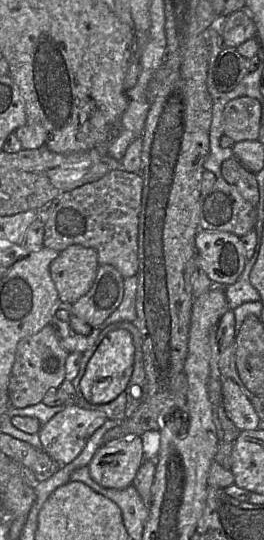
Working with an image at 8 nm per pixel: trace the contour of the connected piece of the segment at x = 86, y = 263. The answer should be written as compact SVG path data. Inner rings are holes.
M70 245L50 265L50 274L62 302L75 303L95 281L99 266L95 249Z

